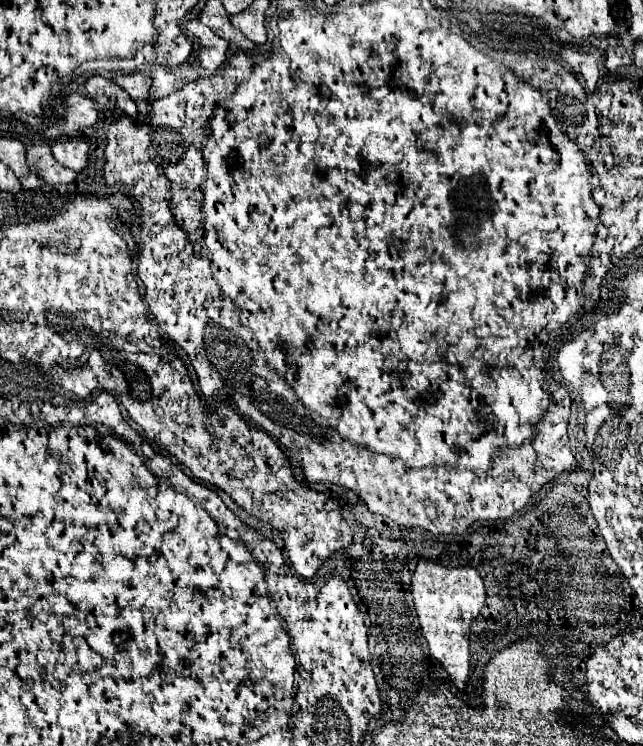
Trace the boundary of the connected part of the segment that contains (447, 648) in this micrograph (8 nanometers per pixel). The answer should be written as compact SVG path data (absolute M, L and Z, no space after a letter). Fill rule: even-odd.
M420 559L416 571L412 573L410 593L422 627L422 635L428 641L432 657L442 663L452 683L462 691L466 687L468 673L470 673L470 643L468 643L470 621L478 617L476 607L482 609L486 601L482 577L470 565L450 569L430 559Z

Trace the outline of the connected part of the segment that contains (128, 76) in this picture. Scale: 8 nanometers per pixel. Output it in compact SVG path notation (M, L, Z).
M118 73L114 77L114 83L120 85L124 91L130 93L136 105L148 105L148 91L152 85L150 75L146 73Z

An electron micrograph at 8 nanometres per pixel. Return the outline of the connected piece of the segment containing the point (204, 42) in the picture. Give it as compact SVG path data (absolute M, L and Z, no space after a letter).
M198 19L186 23L186 31L198 41L200 45L200 65L208 71L216 71L226 61L228 41L222 37L216 37L206 25L202 25Z

